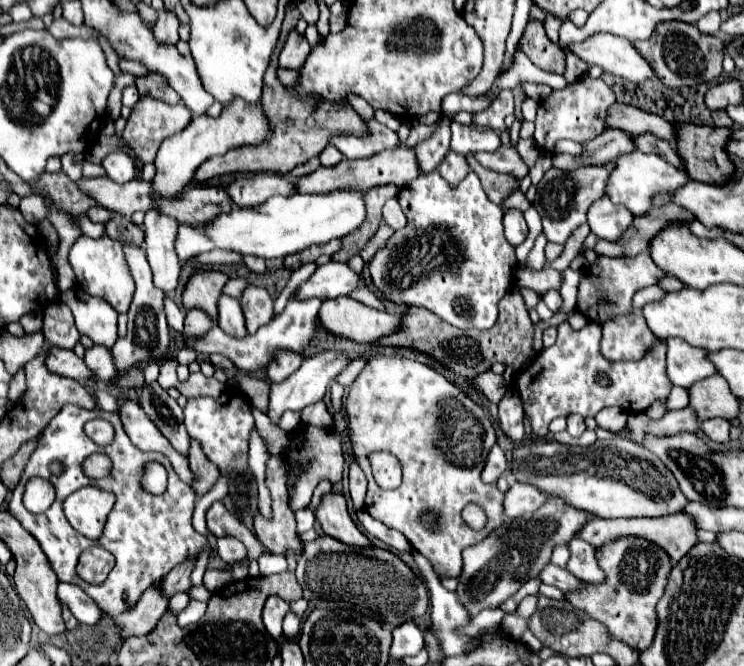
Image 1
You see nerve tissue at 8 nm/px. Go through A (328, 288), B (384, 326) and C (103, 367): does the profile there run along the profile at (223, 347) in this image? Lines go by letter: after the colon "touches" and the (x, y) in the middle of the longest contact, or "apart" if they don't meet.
A: touches (307, 298)
B: touches (318, 314)
C: apart

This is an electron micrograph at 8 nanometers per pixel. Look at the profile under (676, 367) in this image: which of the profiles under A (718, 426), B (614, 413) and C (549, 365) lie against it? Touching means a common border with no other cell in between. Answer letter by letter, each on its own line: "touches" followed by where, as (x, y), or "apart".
A: apart
B: apart
C: touches (665, 364)

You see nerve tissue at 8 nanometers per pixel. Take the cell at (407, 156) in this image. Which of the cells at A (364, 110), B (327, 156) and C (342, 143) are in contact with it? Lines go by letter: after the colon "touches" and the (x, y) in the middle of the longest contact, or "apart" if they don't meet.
A: apart
B: touches (332, 165)
C: touches (372, 154)

